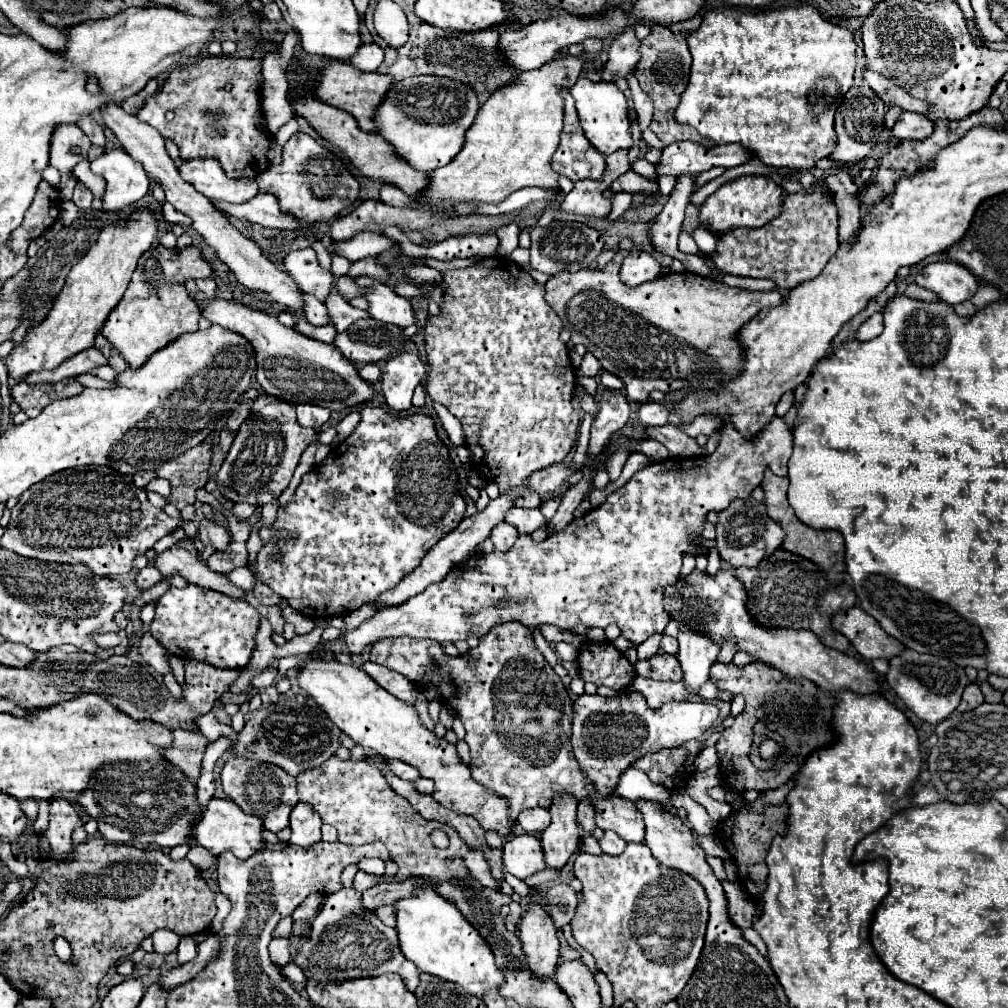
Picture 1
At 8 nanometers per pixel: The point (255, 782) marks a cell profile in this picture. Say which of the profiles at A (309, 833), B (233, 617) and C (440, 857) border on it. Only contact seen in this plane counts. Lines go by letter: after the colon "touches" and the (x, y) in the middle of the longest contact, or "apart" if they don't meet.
A: touches (291, 812)
B: apart
C: touches (296, 789)

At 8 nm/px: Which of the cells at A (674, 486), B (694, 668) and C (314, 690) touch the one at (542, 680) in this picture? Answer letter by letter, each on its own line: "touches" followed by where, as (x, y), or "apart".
A: touches (405, 635)
B: apart
C: touches (495, 791)

